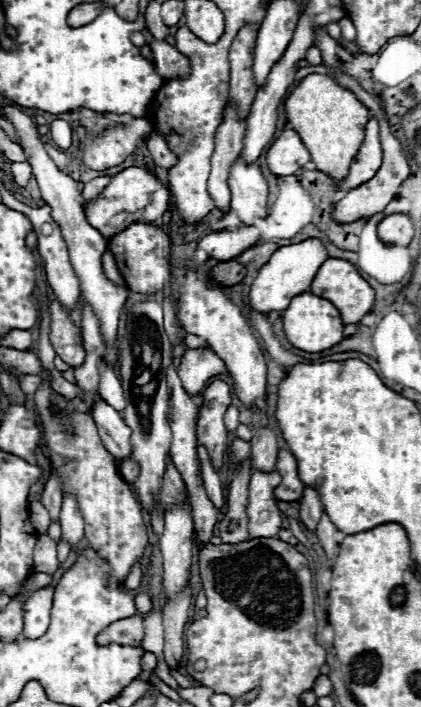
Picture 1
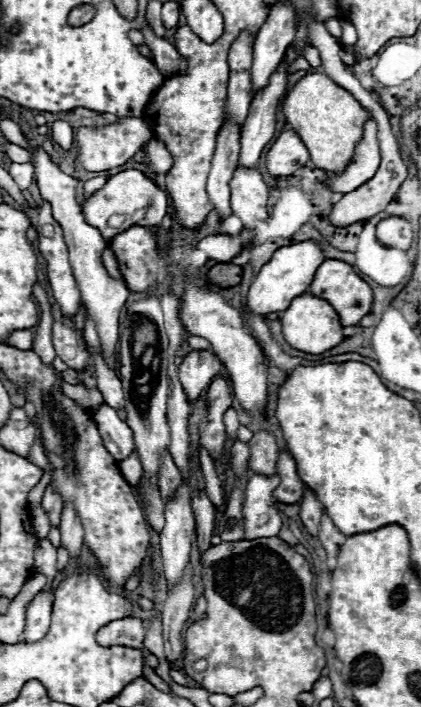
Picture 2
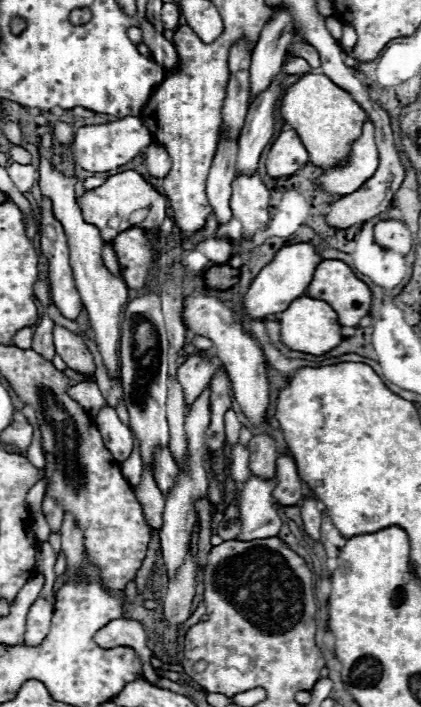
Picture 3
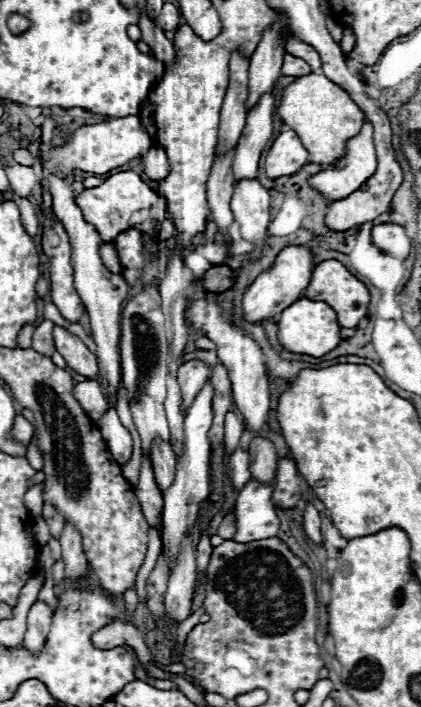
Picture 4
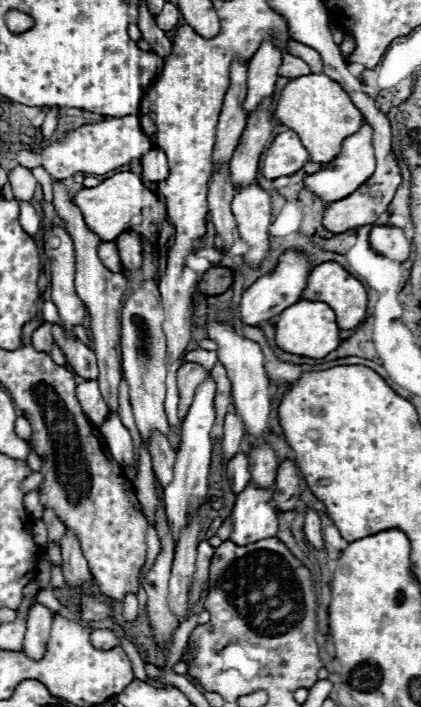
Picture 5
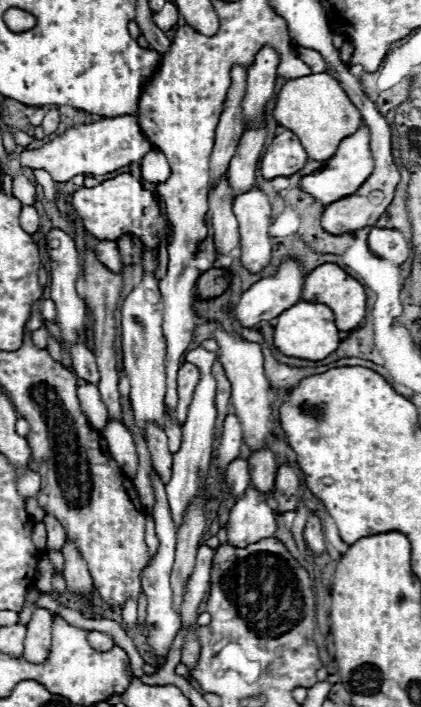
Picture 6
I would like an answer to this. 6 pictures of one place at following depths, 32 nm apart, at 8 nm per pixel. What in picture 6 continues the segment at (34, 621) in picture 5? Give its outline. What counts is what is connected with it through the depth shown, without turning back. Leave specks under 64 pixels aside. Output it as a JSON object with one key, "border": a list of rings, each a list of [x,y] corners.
{"border":[[[44,608],[34,610],[24,640],[24,658],[28,658],[28,662],[40,664],[44,662],[44,658],[48,658],[52,642],[52,618],[54,616]]]}

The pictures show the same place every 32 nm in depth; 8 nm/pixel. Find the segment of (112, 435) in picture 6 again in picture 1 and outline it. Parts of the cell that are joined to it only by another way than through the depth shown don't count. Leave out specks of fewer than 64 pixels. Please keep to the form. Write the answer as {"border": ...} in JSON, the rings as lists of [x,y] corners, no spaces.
{"border":[[[98,400],[96,406],[92,406],[92,418],[98,426],[98,434],[106,450],[118,460],[128,458],[132,452],[132,444],[130,444],[132,430],[124,424],[122,416],[104,400]]]}

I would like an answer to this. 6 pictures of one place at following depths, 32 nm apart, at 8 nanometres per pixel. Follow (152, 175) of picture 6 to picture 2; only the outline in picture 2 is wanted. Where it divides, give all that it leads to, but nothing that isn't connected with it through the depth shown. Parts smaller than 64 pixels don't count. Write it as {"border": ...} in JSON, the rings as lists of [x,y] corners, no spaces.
{"border":[[[152,138],[148,142],[146,154],[148,154],[148,170],[150,170],[150,174],[166,174],[172,168],[172,156],[158,138]]]}

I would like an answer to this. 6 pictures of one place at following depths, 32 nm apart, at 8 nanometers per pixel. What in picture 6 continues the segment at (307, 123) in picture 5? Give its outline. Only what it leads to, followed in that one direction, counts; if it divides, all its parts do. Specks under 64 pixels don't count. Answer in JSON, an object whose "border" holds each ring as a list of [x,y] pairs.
{"border":[[[328,72],[288,80],[278,94],[272,116],[280,126],[292,130],[300,138],[300,144],[312,160],[320,162],[332,158],[338,150],[338,144],[344,138],[352,136],[360,124],[360,112],[350,102],[346,92],[340,88],[340,82],[332,78]]]}

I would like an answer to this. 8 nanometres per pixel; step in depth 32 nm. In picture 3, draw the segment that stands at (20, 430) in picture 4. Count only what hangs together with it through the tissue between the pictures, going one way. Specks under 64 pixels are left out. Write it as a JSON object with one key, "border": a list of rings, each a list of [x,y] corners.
{"border":[[[14,412],[14,418],[12,418],[12,424],[2,432],[2,440],[6,444],[14,444],[22,450],[22,454],[28,450],[30,442],[32,442],[32,434],[34,434],[34,428],[32,424],[24,418],[22,412]]]}

